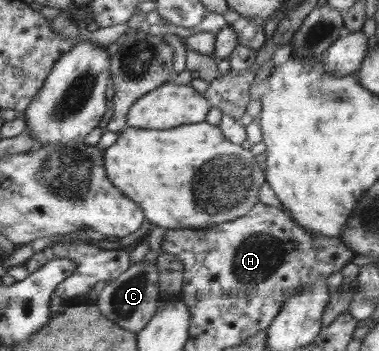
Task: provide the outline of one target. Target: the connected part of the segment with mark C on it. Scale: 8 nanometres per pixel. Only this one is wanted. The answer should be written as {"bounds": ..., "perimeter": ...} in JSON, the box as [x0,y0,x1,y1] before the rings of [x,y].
{"bounds":[96,261,159,333],"perimeter":[[[147,261],[134,263],[117,279],[107,282],[98,295],[96,303],[115,325],[123,325],[123,329],[131,333],[139,333],[152,319],[158,310],[159,302],[159,268]]]}

